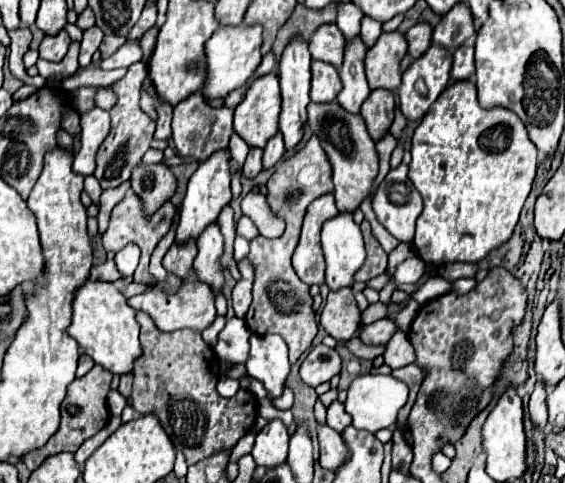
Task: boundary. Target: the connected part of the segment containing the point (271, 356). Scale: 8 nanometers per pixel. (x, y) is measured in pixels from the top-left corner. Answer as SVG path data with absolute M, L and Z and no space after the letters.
M251 335L249 341L251 349L249 349L249 359L245 363L247 373L263 383L271 399L281 397L285 389L285 379L291 371L285 341L281 341L281 337L277 335L267 335L267 337Z

